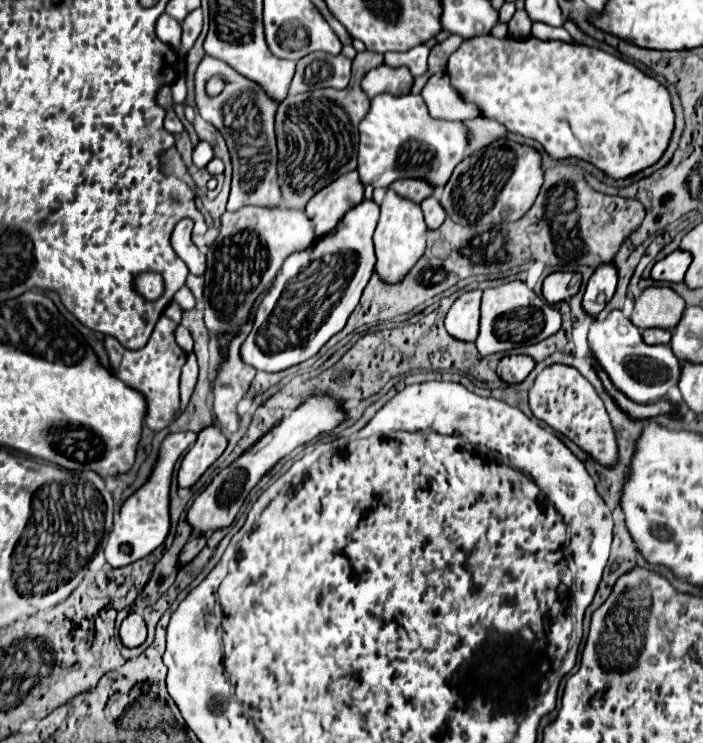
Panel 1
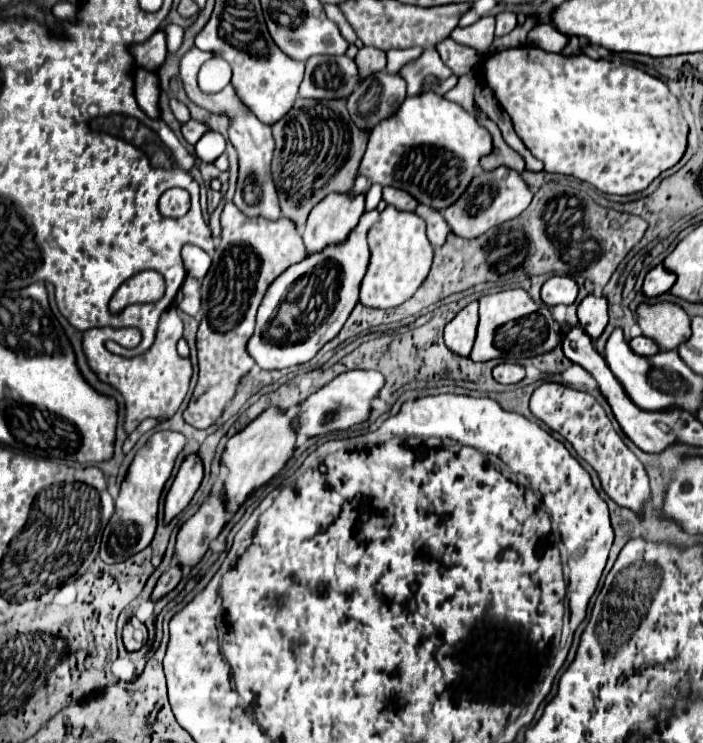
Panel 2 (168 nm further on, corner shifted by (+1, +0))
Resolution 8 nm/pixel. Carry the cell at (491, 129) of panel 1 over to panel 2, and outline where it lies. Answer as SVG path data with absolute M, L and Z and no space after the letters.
M480 118L480 124L484 124L488 128L488 132L492 134L492 140L494 140L494 152L490 152L488 156L484 156L484 160L480 162L480 166L484 170L494 170L496 166L508 166L510 170L516 170L518 174L524 172L524 160L518 152L514 152L502 138L498 126L488 120L488 118Z

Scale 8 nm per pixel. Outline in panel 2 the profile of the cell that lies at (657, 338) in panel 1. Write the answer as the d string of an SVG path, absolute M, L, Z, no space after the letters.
M646 336L632 338L632 340L630 340L630 348L632 348L632 352L638 354L638 356L654 356L654 354L658 354L658 350L660 350L660 348L656 346L656 342L650 340L650 338L646 338Z

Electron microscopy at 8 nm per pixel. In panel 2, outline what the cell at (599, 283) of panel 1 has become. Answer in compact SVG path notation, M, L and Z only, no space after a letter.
M586 296L578 306L578 320L592 340L600 338L608 322L608 304L604 296Z

